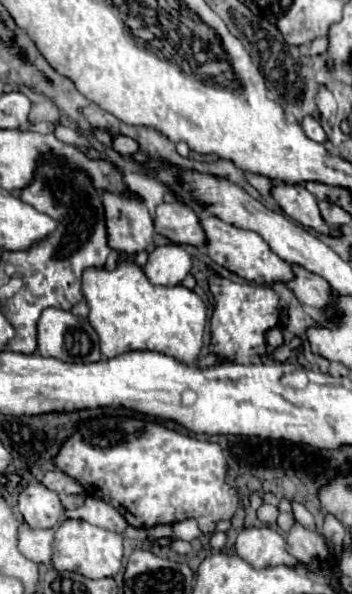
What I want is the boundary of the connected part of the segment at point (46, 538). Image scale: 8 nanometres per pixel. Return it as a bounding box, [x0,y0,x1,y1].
[20,523,54,565]

